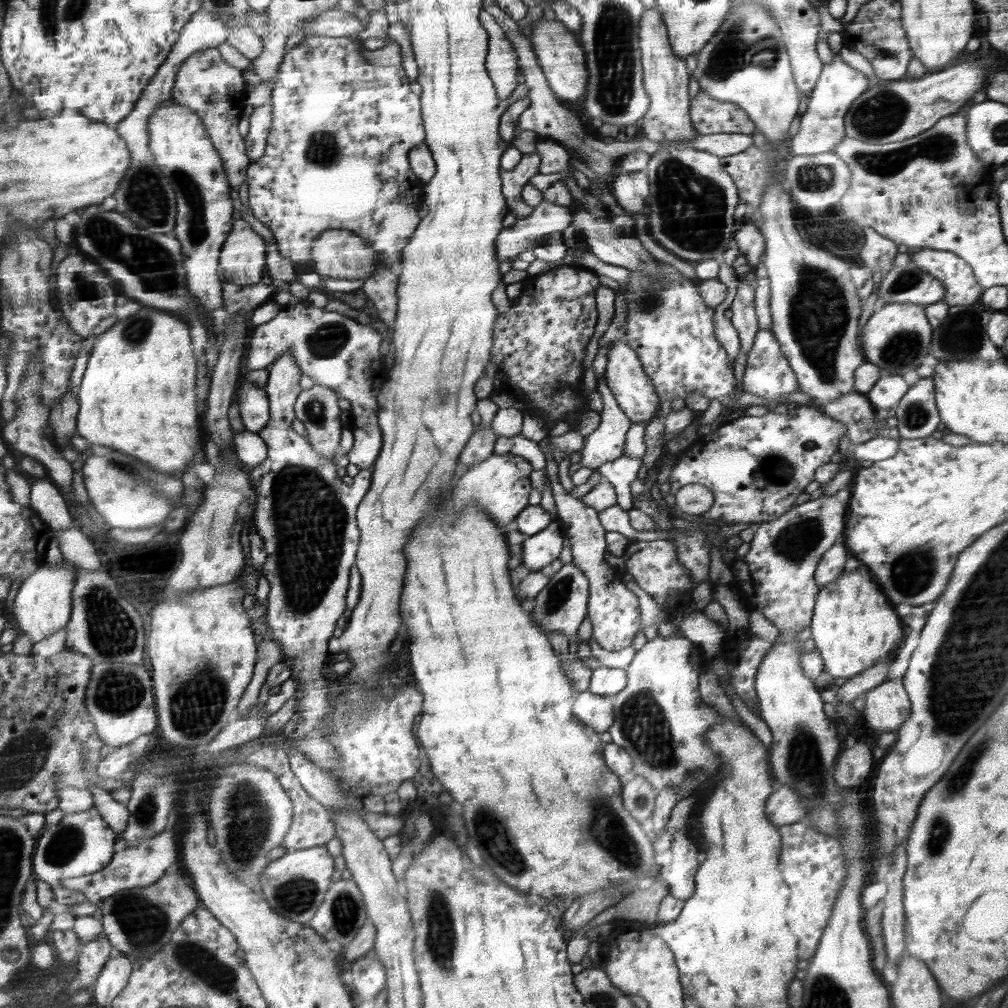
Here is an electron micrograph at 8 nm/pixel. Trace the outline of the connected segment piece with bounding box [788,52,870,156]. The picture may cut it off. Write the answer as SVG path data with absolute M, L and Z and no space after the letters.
M833 52L834 58L830 64L823 66L822 75L819 77L818 83L812 90L810 98L808 99L807 111L802 115L800 121L800 128L798 134L789 140L788 152L792 156L796 155L816 155L826 152L831 152L842 143L846 134L846 114L851 108L851 104L863 95L870 87L869 78L862 72L850 67L839 56L839 52Z

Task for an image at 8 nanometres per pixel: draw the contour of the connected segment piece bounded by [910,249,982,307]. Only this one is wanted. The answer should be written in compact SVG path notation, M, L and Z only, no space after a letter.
M927 249L926 252L912 252L910 257L916 266L946 287L943 301L948 306L969 305L980 298L982 288L976 282L974 269L959 254Z

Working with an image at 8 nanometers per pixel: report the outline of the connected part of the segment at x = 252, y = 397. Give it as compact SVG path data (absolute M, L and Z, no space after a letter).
M249 381L242 383L240 406L247 430L260 432L269 423L268 396L266 389L262 389Z

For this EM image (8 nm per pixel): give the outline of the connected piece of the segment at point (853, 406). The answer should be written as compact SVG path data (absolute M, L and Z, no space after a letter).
M848 393L820 408L845 424L845 435L852 444L862 444L881 434L875 421L875 408L865 394Z

